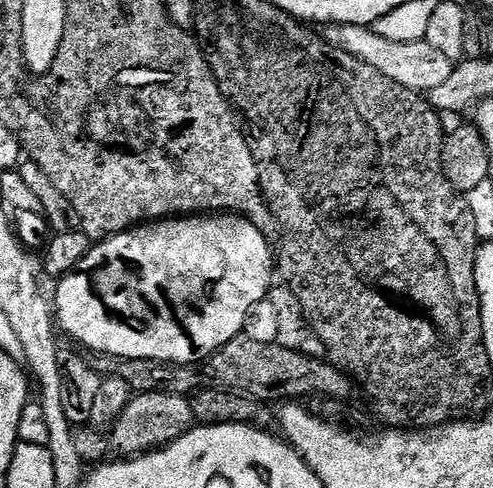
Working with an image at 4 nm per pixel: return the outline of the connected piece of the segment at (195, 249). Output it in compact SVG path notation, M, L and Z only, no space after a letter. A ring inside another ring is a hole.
M214 212L209 216L175 216L149 224L143 224L124 234L115 234L112 238L91 245L90 251L82 257L76 269L65 275L57 283L58 291L52 294L53 312L59 323L66 322L66 334L75 338L82 346L95 350L98 354L111 354L114 360L139 358L143 363L175 362L178 366L190 366L193 362L202 362L206 357L214 356L227 346L232 339L239 337L247 329L247 322L254 305L269 295L272 289L270 277L276 274L276 254L270 251L261 229L255 226L249 217L234 212Z

